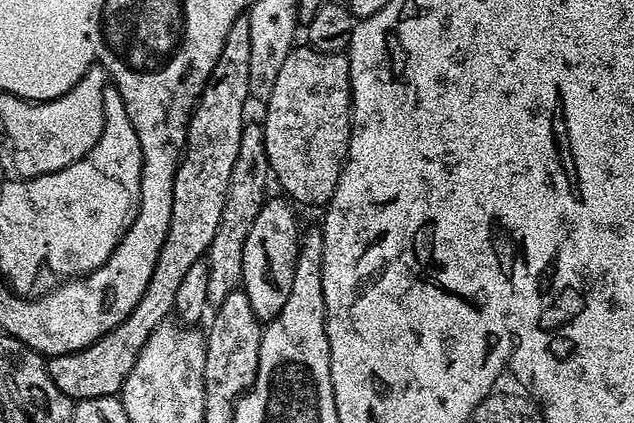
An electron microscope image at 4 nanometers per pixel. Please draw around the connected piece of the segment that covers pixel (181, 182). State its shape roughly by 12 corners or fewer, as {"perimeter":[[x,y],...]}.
{"perimeter":[[248,20],[228,28],[186,129],[144,296],[46,358],[71,400],[112,398],[205,259],[236,164]]}

